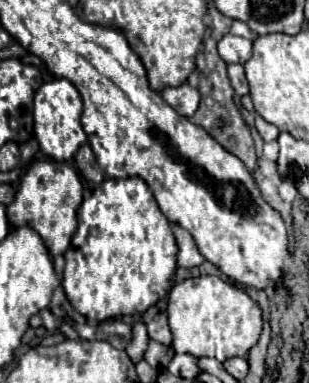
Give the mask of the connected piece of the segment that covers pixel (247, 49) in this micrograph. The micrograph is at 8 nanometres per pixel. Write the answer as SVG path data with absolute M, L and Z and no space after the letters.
M225 35L219 41L219 55L225 63L247 63L251 59L253 53L253 43L249 39L237 37L237 35Z

